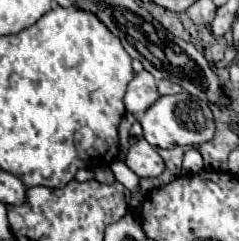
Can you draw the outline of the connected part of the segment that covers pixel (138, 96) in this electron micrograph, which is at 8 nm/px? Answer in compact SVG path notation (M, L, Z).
M141 70L129 82L129 88L125 94L125 108L127 112L141 116L157 98L159 98L159 92L155 86L155 78L147 70Z

